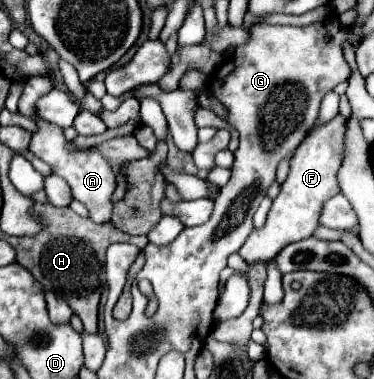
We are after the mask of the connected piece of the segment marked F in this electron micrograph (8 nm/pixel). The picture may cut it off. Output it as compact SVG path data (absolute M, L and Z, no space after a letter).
M336 115L330 123L314 129L296 149L296 155L290 163L290 173L286 181L282 183L282 189L278 197L274 199L268 219L264 227L252 229L244 245L240 247L238 255L246 263L268 263L284 245L290 245L292 241L302 241L314 233L318 227L318 217L320 217L320 205L328 199L340 193L340 185L336 179L336 173L342 163L342 139L344 139L344 123L340 115Z

